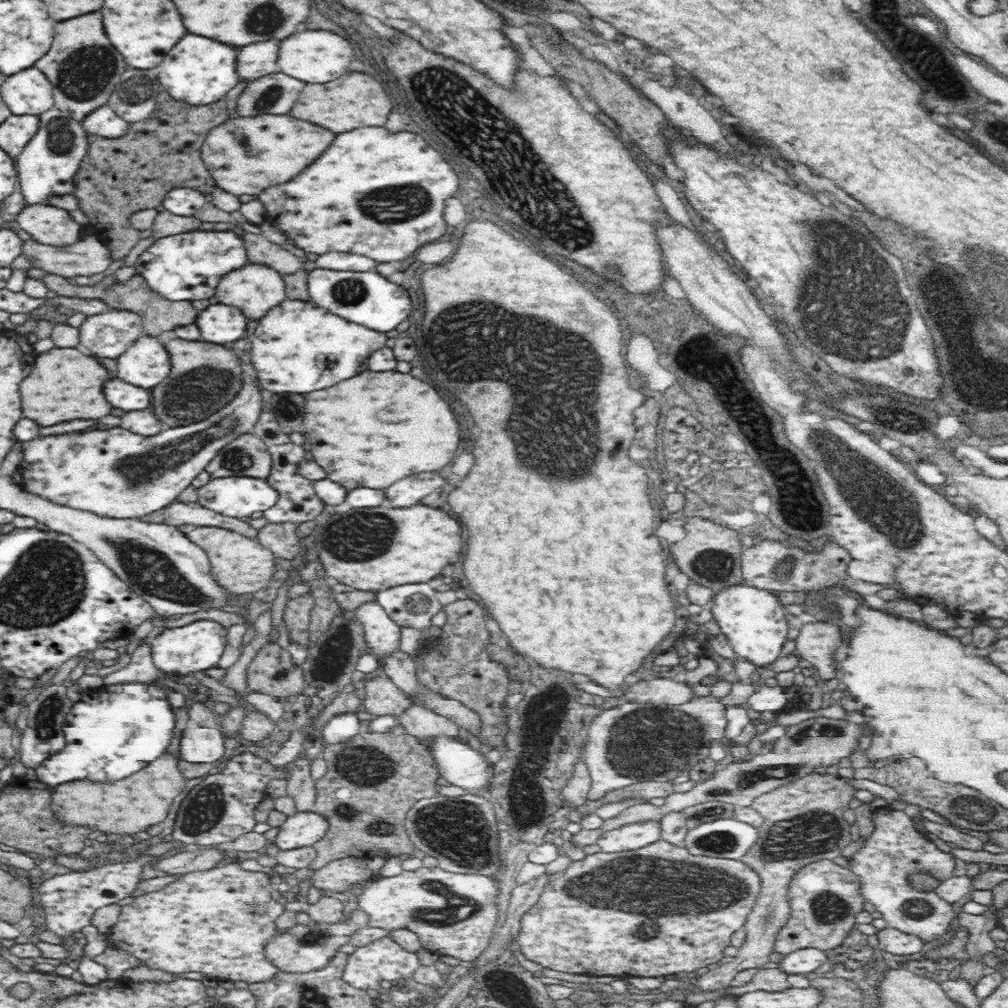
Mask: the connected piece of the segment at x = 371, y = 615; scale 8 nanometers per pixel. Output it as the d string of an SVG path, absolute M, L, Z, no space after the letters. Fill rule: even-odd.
M376 600L360 605L355 610L355 615L365 630L368 655L382 660L401 650L401 628L388 617Z

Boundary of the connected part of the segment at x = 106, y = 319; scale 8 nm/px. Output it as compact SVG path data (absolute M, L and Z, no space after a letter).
M112 309L86 317L79 326L79 344L94 356L118 358L144 334L138 314L128 309Z

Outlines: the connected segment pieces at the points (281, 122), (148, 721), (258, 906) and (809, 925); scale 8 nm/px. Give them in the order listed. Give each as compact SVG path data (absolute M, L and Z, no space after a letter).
M260 114L255 116L230 116L224 124L212 128L201 148L204 166L218 187L229 194L257 194L274 186L288 183L308 164L332 144L334 132L312 122L296 120L291 114Z
M139 682L102 685L96 689L85 690L80 699L70 706L62 722L62 732L66 746L52 754L35 768L37 780L51 787L79 780L122 780L138 772L170 746L176 715L168 701L168 688Z
M235 861L182 875L162 890L138 896L132 904L122 906L117 924L106 933L108 947L124 950L147 967L170 974L201 972L215 980L242 980L248 984L267 981L280 970L266 959L265 948L276 934L276 920L287 908L266 890L266 878L261 872L248 872Z
M830 859L804 865L804 868L793 876L788 894L792 912L789 921L784 923L776 934L774 944L774 952L783 955L802 948L831 952L842 949L843 941L857 924L855 917L864 912L864 895L861 892L860 880L852 873L852 869L839 866Z

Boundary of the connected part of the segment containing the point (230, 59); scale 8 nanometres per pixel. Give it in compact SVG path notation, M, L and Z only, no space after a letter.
M186 34L180 40L180 44L176 48L172 48L168 58L154 70L160 79L162 89L173 99L194 106L203 106L224 99L224 96L238 84L236 56L238 56L238 48L220 44L216 40L208 40L204 36Z

